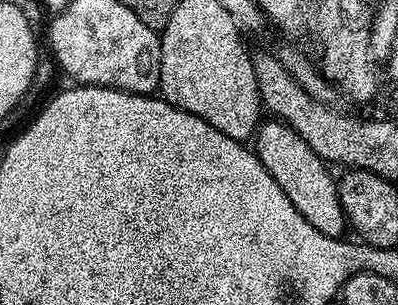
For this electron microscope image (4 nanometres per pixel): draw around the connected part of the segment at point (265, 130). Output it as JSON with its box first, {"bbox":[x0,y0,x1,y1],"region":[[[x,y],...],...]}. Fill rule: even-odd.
{"bbox":[254,117,346,238],"region":[[[272,117],[261,122],[254,136],[256,155],[266,165],[266,173],[278,181],[282,193],[290,197],[290,205],[326,237],[341,238],[346,231],[344,210],[340,204],[340,193],[337,180],[332,179],[329,164],[320,159],[318,153],[310,149],[306,141],[295,132],[295,129],[278,118]],[[268,120],[269,123],[268,123]]]}

